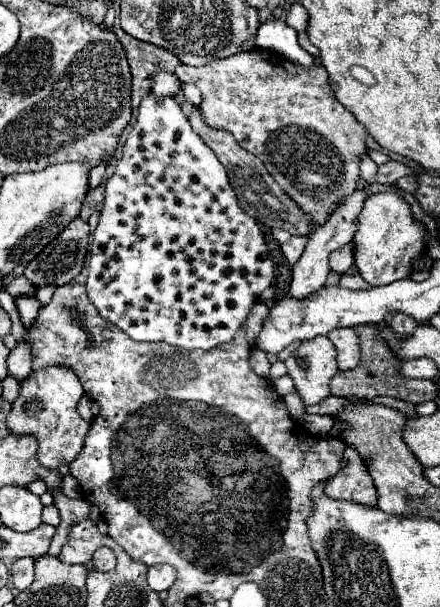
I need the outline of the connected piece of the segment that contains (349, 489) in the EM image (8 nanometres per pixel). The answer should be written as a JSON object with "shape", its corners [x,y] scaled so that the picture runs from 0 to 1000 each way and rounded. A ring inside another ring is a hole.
{"shape":[[[784,728],[782,751],[791,764],[741,794],[736,814],[759,824],[786,824],[823,834],[855,834],[855,801],[841,781],[823,768],[823,755],[809,748],[805,735]]]}

